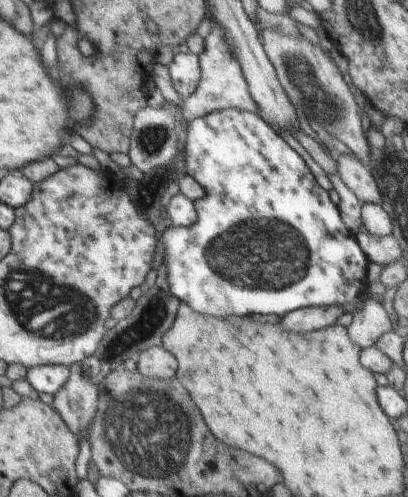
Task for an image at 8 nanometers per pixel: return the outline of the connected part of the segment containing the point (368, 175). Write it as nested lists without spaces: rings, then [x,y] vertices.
[[[340,155],[337,163],[338,176],[358,200],[363,203],[383,204],[380,189],[368,167],[359,162],[354,155]]]

